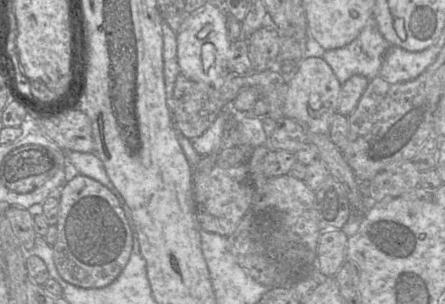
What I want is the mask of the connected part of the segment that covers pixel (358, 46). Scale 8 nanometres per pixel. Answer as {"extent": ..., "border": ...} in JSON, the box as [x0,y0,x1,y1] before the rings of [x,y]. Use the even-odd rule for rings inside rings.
{"extent":[323,16,393,84],"border":[[[372,16],[355,40],[344,47],[325,50],[323,59],[341,84],[356,74],[363,75],[370,81],[379,76],[389,46],[393,45],[382,36],[378,23]]]}

